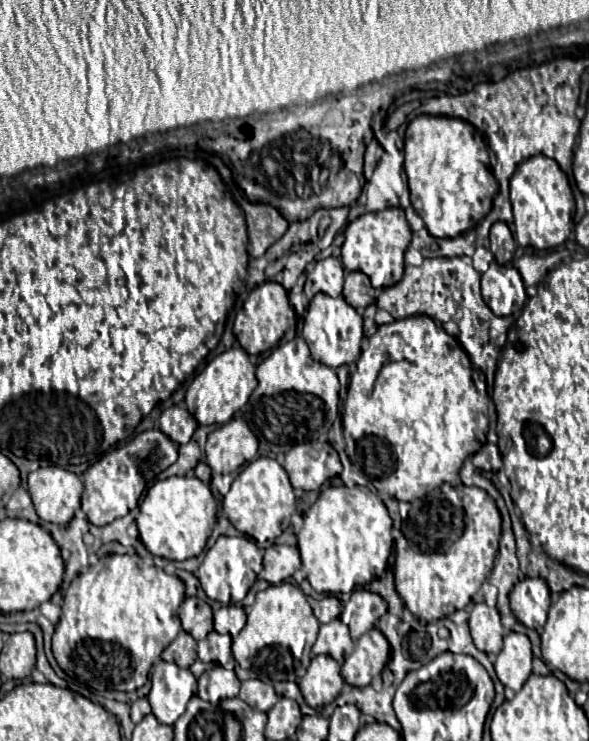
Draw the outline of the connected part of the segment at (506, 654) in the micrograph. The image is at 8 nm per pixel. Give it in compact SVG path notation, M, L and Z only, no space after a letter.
M523 633L505 635L503 649L495 661L499 681L517 693L531 675L531 659L533 659L531 641L527 635Z

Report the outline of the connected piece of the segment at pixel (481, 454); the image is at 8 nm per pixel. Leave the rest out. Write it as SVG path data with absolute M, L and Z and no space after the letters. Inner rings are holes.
M486 442L472 456L472 463L481 471L498 471L503 466L503 457L497 444Z

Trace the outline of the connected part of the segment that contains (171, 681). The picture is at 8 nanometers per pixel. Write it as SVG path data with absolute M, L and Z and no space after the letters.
M159 661L151 673L149 703L153 715L163 725L173 725L183 713L189 699L197 692L197 679L189 669L181 669L175 663Z

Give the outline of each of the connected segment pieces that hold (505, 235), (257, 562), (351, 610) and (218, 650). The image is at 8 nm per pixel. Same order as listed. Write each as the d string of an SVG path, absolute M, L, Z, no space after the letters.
M497 221L491 227L491 251L495 255L495 261L499 265L509 263L513 259L513 255L515 255L515 249L517 249L517 243L515 243L507 223Z
M219 537L215 545L206 551L203 563L197 571L197 579L209 599L221 601L223 605L239 603L263 568L264 550L259 549L247 537Z
M365 589L353 591L351 599L343 605L341 621L349 627L351 639L357 641L363 633L375 627L377 619L387 611L387 603Z
M211 631L197 646L197 656L203 662L219 663L227 670L234 670L232 665L232 639L229 634Z

